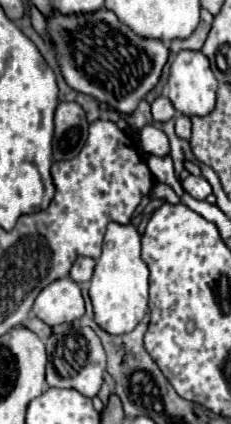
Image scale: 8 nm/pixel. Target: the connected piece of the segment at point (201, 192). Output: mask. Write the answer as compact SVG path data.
M189 174L189 176L181 182L181 186L183 186L185 192L189 192L189 194L191 194L193 198L197 198L197 200L205 200L205 198L211 194L209 182L207 182L205 178L201 178L201 176Z

